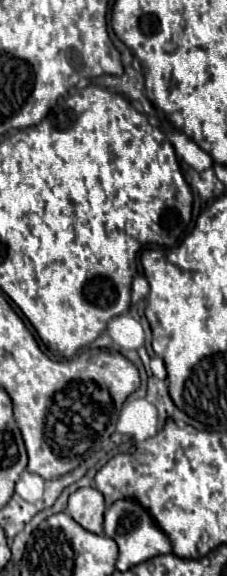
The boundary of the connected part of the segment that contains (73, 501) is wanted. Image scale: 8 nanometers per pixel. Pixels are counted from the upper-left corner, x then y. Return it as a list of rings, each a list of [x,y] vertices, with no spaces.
[[[78,488],[68,498],[66,512],[88,532],[104,534],[102,530],[102,516],[104,516],[106,504],[104,496],[96,488]]]

